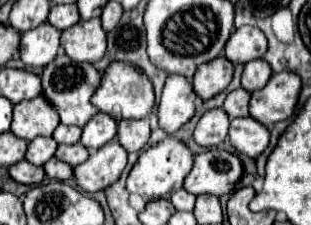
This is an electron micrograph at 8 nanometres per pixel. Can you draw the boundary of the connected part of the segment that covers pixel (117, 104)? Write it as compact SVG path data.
M114 61L104 71L102 83L100 83L98 91L92 97L92 103L98 107L98 111L108 113L116 121L122 121L122 119L142 119L154 107L154 89L152 89L150 79L138 67L134 67L134 65L126 63L126 61Z

